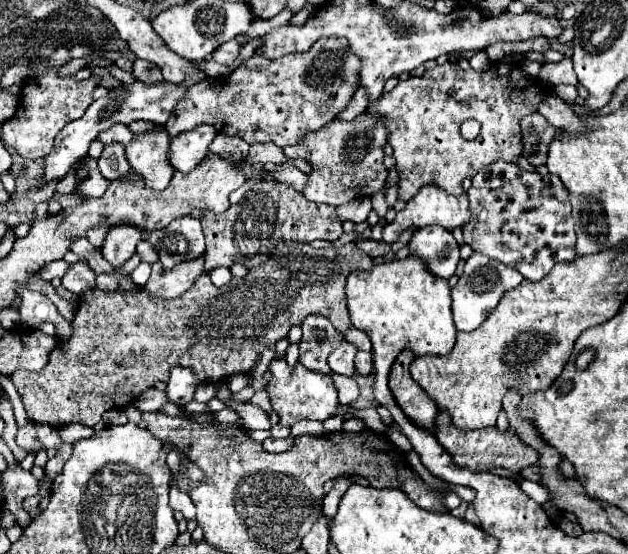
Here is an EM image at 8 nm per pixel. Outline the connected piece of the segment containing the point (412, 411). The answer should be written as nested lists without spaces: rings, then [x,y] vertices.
[[[402,351],[398,355],[398,359],[392,365],[390,371],[390,379],[388,379],[388,387],[396,399],[396,403],[400,405],[400,409],[404,411],[404,415],[414,421],[418,427],[426,429],[428,433],[436,431],[436,415],[438,415],[438,407],[436,403],[432,403],[426,393],[422,393],[422,389],[418,385],[414,385],[412,377],[410,377],[410,361],[414,359],[412,351]]]

